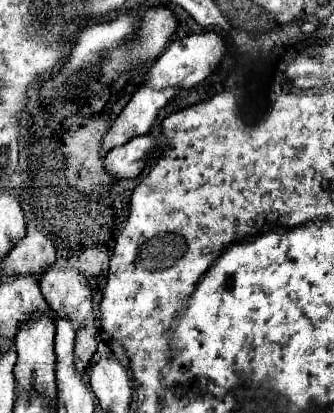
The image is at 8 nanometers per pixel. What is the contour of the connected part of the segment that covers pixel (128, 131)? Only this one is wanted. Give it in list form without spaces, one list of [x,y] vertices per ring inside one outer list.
[[[142,86],[140,90],[136,90],[136,94],[124,106],[120,116],[110,126],[110,130],[104,134],[100,158],[104,158],[106,152],[112,150],[114,146],[122,146],[134,136],[148,134],[160,108],[164,108],[176,96],[176,92],[178,90],[174,88],[154,90],[150,86]]]

